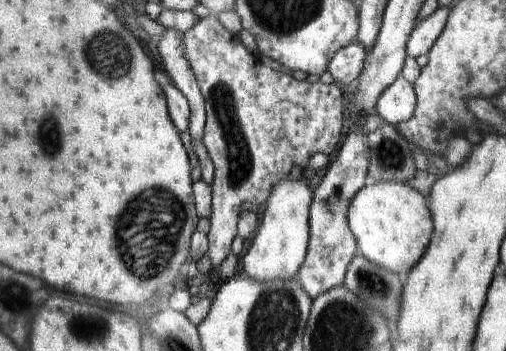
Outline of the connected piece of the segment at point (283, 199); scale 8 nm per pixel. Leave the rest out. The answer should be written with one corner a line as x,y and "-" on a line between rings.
303,176
294,180
291,177
273,186
265,211
259,214
261,226
253,238
253,244
243,256
243,270
249,278
257,282
275,278
295,278
306,258
310,236
309,212
313,192

